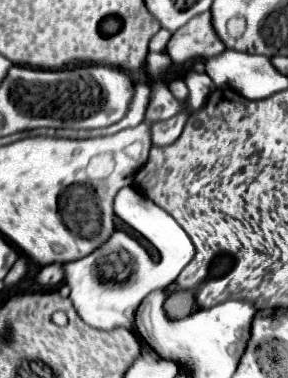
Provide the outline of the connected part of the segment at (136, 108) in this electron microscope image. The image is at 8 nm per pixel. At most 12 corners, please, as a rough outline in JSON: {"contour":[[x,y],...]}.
{"contour":[[135,84],[127,116],[113,126],[81,132],[81,138],[107,136],[141,124],[151,86]]}

